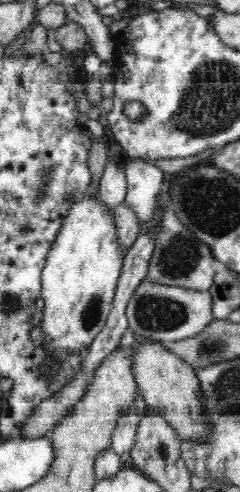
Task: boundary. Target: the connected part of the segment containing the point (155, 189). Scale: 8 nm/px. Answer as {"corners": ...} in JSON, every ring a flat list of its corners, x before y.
{"corners":[[129,158,129,162,125,167,126,181,128,182,127,194,124,203,132,209,132,213,138,217,140,221,140,231,144,231,152,224,154,211,157,210,157,198,160,191,165,186,162,183,164,176,154,164,148,164,148,160,144,158]]}

